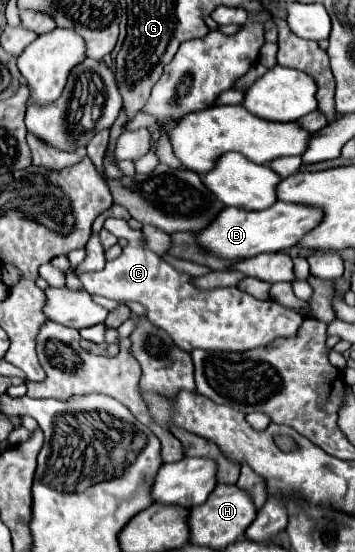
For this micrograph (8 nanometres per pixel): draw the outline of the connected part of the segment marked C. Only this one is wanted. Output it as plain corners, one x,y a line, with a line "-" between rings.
107,219
104,227
117,237
125,237
128,241
127,247
123,247
121,257
109,261
105,265
105,269
95,271
95,273
81,273
77,276
83,283
83,289
91,295
99,295
99,297
107,297
107,299
117,299
117,301
137,301
141,305
145,305
147,309
147,319
157,325
159,329
163,329
177,347
185,349
185,351
193,351
193,349
217,349
217,351
247,351
253,347
261,347
271,343
277,337
291,337
297,333
299,325
301,325
301,315
297,315
291,309
285,309
281,305
277,305
275,301
259,301
243,291
239,291
237,287
219,287
213,291
199,291
191,285
191,277
177,273
167,261
163,261
159,255
155,255
153,251
149,251
143,243
141,243
141,231
133,231
127,221
123,219

